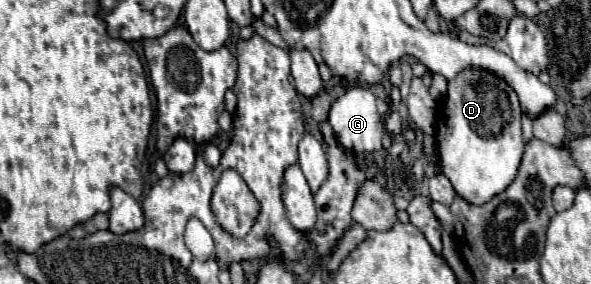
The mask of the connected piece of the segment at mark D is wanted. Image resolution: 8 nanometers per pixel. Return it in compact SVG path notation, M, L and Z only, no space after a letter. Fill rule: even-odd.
M466 70L448 82L448 94L436 124L436 142L442 174L462 200L482 206L512 184L524 154L520 118L516 92L490 72Z

